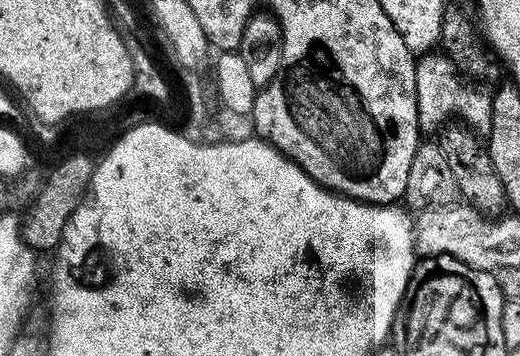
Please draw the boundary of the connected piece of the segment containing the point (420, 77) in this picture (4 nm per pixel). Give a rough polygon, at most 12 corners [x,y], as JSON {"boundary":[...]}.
{"boundary":[[442,52],[416,59],[417,125],[491,132],[493,95]]}

